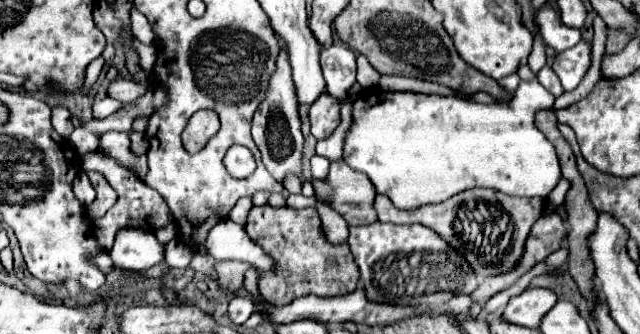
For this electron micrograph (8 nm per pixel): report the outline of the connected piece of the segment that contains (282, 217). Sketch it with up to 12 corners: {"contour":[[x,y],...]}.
{"contour":[[254,206],[248,236],[276,260],[272,306],[356,290],[348,244],[316,208]]}

